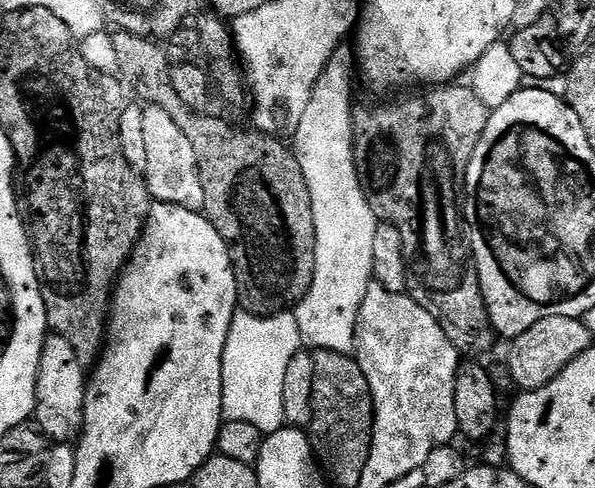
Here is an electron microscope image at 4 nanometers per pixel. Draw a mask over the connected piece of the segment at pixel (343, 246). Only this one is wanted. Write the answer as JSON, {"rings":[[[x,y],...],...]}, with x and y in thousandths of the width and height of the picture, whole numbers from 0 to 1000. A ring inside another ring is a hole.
{"rings":[[[575,92],[573,98],[561,109],[556,125],[550,133],[550,141],[536,158],[536,166],[526,184],[526,205],[523,215],[516,215],[516,232],[509,232],[509,248],[503,252],[503,264],[496,270],[496,287],[499,285],[499,301],[496,299],[496,316],[499,320],[499,340],[503,357],[516,371],[516,387],[523,395],[523,428],[526,430],[526,451],[529,453],[529,559],[526,561],[526,582],[523,592],[513,605],[513,615],[499,623],[496,643],[499,648],[499,664],[506,676],[508,697],[521,713],[536,719],[561,719],[563,723],[588,725],[600,709],[600,652],[603,650],[603,633],[610,625],[613,605],[620,598],[624,582],[629,578],[627,568],[627,520],[630,518],[630,477],[634,475],[635,447],[634,439],[624,428],[624,420],[617,412],[613,391],[607,385],[607,367],[600,361],[600,320],[597,316],[597,262],[593,256],[595,213],[587,213],[593,203],[593,170],[587,164],[587,152],[592,150],[593,137],[597,145],[597,113],[585,94]]]}

